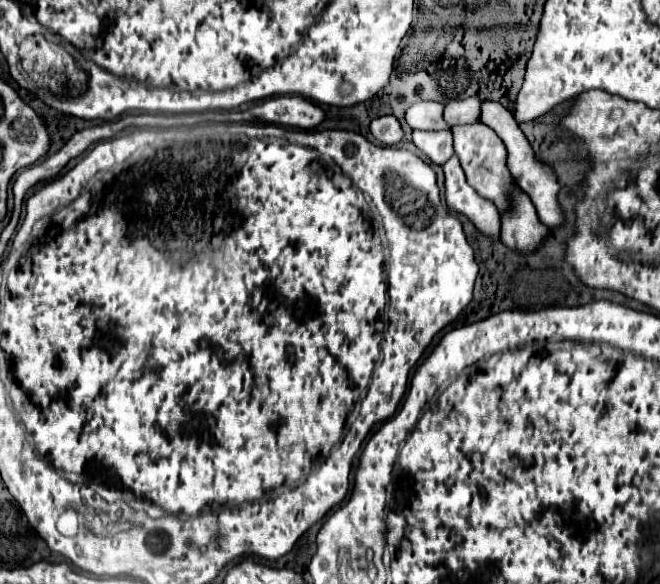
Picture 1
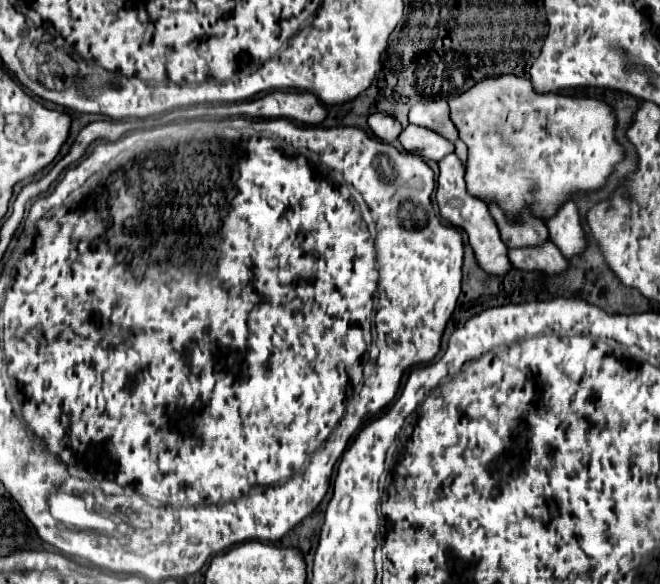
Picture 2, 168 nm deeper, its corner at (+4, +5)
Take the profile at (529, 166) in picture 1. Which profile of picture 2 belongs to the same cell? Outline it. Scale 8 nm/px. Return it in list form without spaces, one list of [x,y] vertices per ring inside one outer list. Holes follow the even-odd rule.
[[[564,202],[554,216],[544,220],[544,224],[550,232],[550,238],[554,240],[554,244],[558,244],[560,252],[566,258],[576,256],[586,248],[584,230],[580,226],[578,208],[574,202]]]

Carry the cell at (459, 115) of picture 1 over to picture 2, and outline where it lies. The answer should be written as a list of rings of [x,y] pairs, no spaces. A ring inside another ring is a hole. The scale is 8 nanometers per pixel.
[[[502,74],[498,76],[496,80],[492,78],[486,78],[482,80],[482,84],[474,84],[468,92],[456,96],[450,100],[450,118],[454,122],[454,126],[458,128],[460,132],[460,138],[466,142],[468,146],[468,168],[466,168],[466,186],[470,190],[472,196],[480,198],[480,200],[496,200],[508,216],[516,216],[522,206],[528,206],[532,210],[532,214],[536,218],[546,218],[546,216],[552,216],[558,206],[566,200],[570,200],[574,194],[578,192],[590,192],[590,190],[598,190],[604,186],[608,174],[612,172],[614,164],[622,160],[622,148],[614,142],[614,126],[616,126],[616,120],[612,116],[612,108],[600,100],[592,100],[592,98],[568,98],[568,95],[561,93],[550,92],[550,94],[536,94],[532,90],[532,84],[530,80],[524,80],[524,78],[518,78],[518,76],[512,76],[512,74]]]

